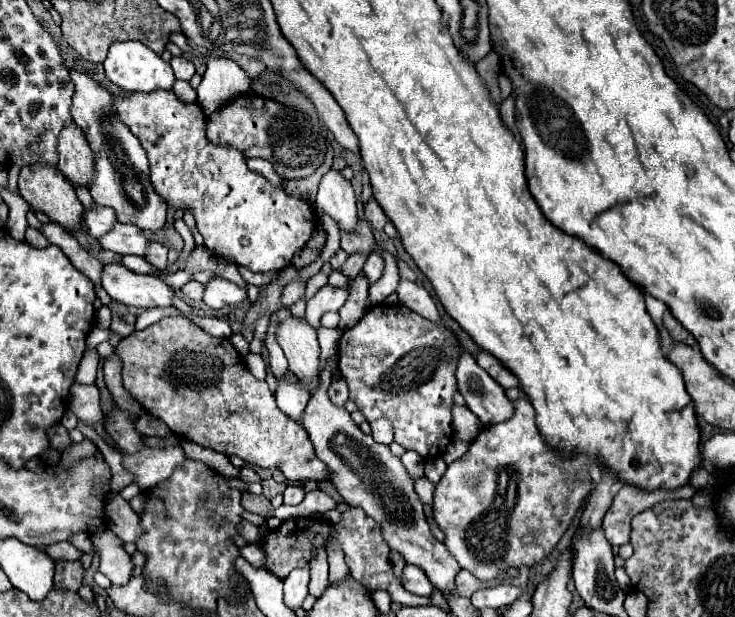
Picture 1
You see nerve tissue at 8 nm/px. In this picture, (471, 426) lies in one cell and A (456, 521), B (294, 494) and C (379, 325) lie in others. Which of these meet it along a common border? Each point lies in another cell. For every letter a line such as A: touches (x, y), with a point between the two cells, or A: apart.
A: touches (478, 435)
B: apart
C: touches (451, 421)

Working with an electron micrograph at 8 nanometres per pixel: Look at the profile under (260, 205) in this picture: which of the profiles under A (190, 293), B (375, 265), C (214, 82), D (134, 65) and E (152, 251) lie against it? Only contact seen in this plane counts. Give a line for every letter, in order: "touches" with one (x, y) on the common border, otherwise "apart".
A: apart
B: apart
C: touches (202, 109)
D: touches (148, 91)
E: apart

